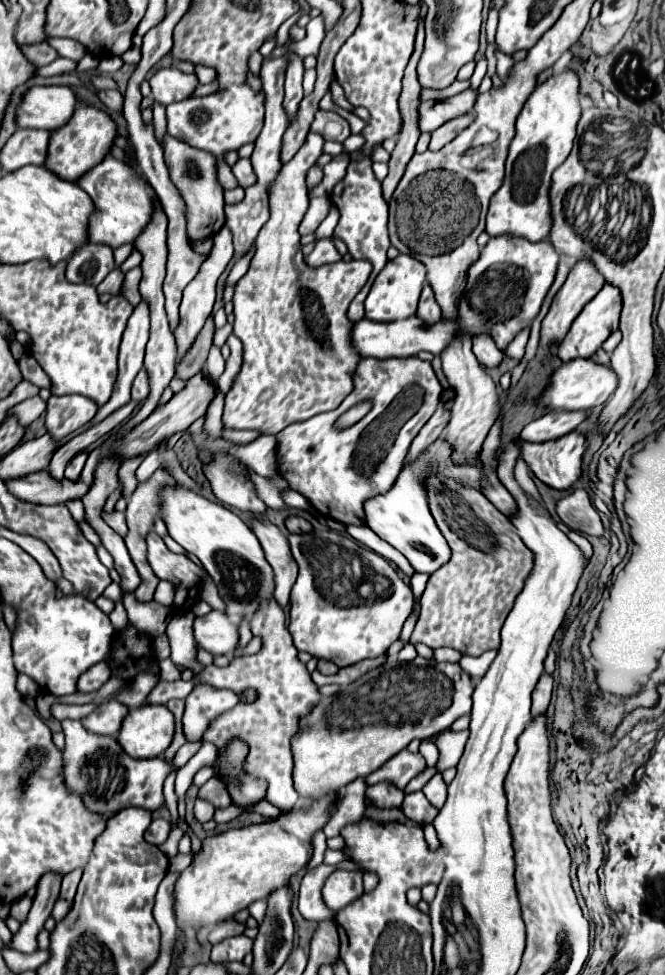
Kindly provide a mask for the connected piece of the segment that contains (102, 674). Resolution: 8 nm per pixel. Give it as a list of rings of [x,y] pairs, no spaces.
[[[101,661],[97,665],[93,665],[89,671],[85,671],[81,675],[81,681],[79,681],[79,691],[81,693],[89,693],[89,691],[97,691],[103,683],[107,683],[111,677],[111,667]]]

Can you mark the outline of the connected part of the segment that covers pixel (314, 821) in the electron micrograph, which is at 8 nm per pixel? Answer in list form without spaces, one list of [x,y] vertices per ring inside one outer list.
[[[333,795],[321,803],[293,809],[269,823],[231,829],[207,837],[193,863],[181,871],[175,881],[175,919],[179,931],[201,931],[219,921],[231,919],[237,911],[247,909],[249,903],[269,897],[269,893],[285,883],[303,867],[307,867],[313,847],[311,835],[325,827],[331,819],[329,805]]]

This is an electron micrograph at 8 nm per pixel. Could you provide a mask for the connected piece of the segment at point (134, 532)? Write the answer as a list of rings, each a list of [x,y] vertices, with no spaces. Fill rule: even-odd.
[[[157,469],[145,483],[139,483],[139,485],[137,485],[133,497],[129,499],[127,511],[125,511],[125,515],[127,515],[127,525],[129,525],[129,533],[127,533],[127,537],[125,537],[125,545],[127,545],[127,549],[129,549],[129,555],[133,557],[133,563],[137,563],[137,569],[139,569],[141,579],[143,579],[143,583],[139,585],[139,589],[137,589],[137,593],[135,593],[137,601],[141,601],[141,603],[153,601],[153,595],[155,595],[155,589],[157,589],[157,583],[159,583],[159,577],[153,573],[153,569],[151,569],[151,565],[149,565],[149,561],[147,561],[147,541],[145,541],[145,539],[147,539],[149,531],[153,529],[155,517],[157,517],[157,513],[159,513],[159,503],[161,503],[161,501],[159,501],[159,493],[161,493],[161,489],[163,489],[165,485],[169,485],[169,483],[175,483],[175,479],[173,479],[165,469]]]

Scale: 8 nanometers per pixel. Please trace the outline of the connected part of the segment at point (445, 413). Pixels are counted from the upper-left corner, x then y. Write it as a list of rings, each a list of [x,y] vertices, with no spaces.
[[[441,401],[439,407],[437,407],[437,411],[433,413],[433,417],[425,423],[425,427],[423,427],[423,429],[419,431],[419,435],[413,439],[413,443],[411,443],[411,447],[409,447],[407,461],[413,461],[413,459],[421,453],[421,449],[425,449],[425,445],[431,445],[437,437],[441,437],[441,433],[443,433],[443,429],[447,427],[449,419],[451,419],[451,411],[449,411],[449,407]]]

